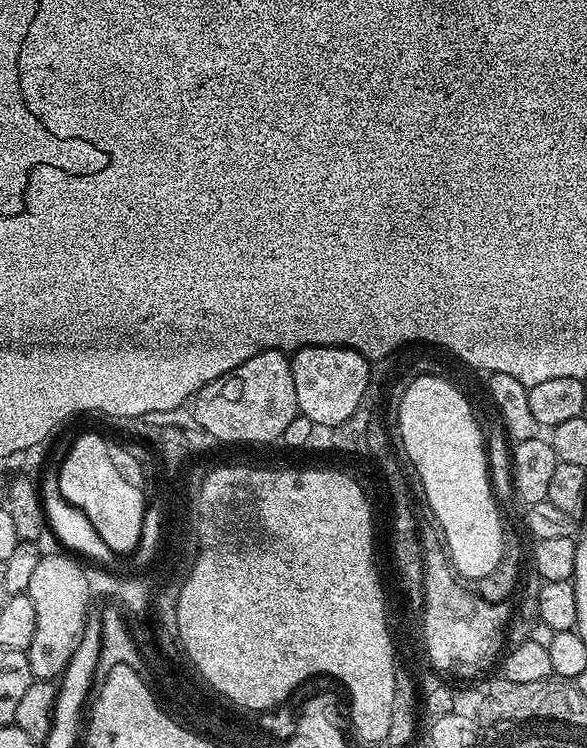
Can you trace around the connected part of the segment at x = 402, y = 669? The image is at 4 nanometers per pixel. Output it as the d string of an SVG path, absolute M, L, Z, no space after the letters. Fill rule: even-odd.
M320 423L312 424L302 449L305 458L302 466L308 472L332 472L332 476L344 476L344 480L352 480L352 484L360 488L360 496L364 496L364 508L368 508L368 556L372 556L372 576L376 576L376 588L380 588L380 616L384 616L384 636L388 636L388 660L392 660L393 668L392 712L388 712L388 732L391 732L395 714L400 711L396 706L396 697L402 693L404 680L410 676L410 659L424 657L428 660L432 657L432 648L428 648L428 544L424 544L424 524L428 524L428 520L433 518L433 512L417 471L390 434L384 437L385 454L378 458L334 444L334 438L342 428L344 423L334 428L322 427ZM316 430L320 430L319 446L316 446ZM388 464L396 468L396 472L392 472L392 478L386 470Z

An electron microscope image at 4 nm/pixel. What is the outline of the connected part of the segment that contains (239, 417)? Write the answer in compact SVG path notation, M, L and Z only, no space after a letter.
M277 348L259 352L226 374L215 372L206 378L190 397L190 411L221 445L268 446L273 443L270 439L270 388L290 388L290 382L294 382L292 362L285 353Z

